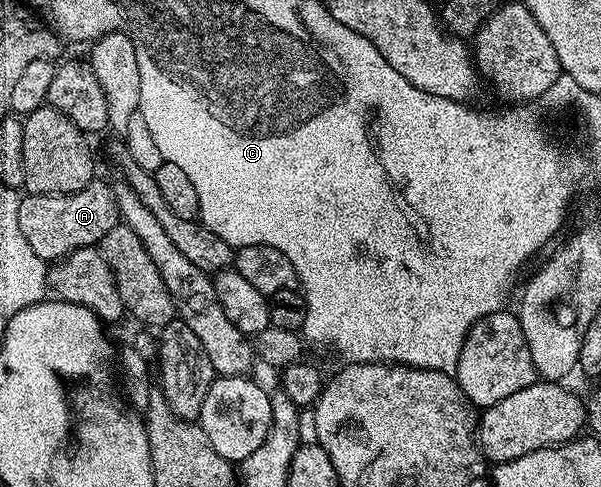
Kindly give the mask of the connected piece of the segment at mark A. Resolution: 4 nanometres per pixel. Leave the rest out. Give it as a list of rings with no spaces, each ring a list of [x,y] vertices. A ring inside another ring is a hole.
[[[91,181],[87,188],[70,194],[26,193],[19,204],[19,228],[23,228],[23,236],[27,236],[31,252],[46,264],[65,258],[84,246],[97,246],[101,238],[120,222],[113,187],[108,181]]]

